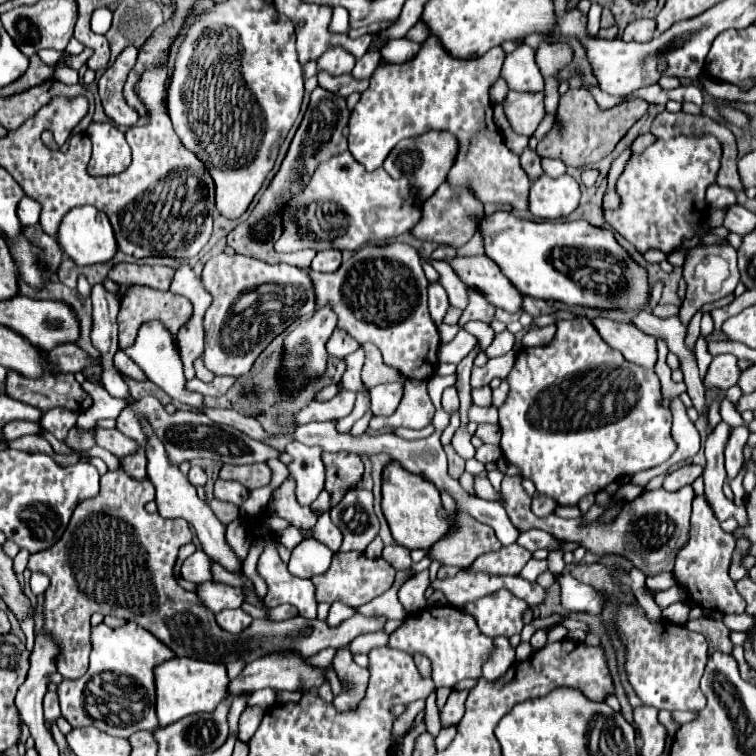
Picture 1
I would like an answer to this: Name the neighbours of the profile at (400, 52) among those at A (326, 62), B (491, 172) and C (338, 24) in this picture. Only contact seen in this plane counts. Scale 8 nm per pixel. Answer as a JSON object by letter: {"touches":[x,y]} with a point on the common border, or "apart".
{"A":"apart","B":{"touches":[407,60]},"C":"apart"}

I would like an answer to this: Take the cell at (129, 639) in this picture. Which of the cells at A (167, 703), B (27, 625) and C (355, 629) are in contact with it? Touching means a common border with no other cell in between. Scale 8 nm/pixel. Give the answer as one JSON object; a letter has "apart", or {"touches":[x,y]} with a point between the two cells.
{"A":{"touches":[155,688]},"B":"apart","C":{"touches":[153,635]}}

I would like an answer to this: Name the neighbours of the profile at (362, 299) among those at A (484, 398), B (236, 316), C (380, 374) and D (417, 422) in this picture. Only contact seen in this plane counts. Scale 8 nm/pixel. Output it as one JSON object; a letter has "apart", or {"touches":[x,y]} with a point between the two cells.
{"A":"apart","B":{"touches":[314,289]},"C":{"touches":[383,359]},"D":{"touches":[417,378]}}

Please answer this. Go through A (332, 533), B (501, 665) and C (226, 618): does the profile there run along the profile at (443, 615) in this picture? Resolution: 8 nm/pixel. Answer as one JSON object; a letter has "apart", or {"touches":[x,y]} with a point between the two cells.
{"A":"apart","B":{"touches":[489,657]},"C":"apart"}

